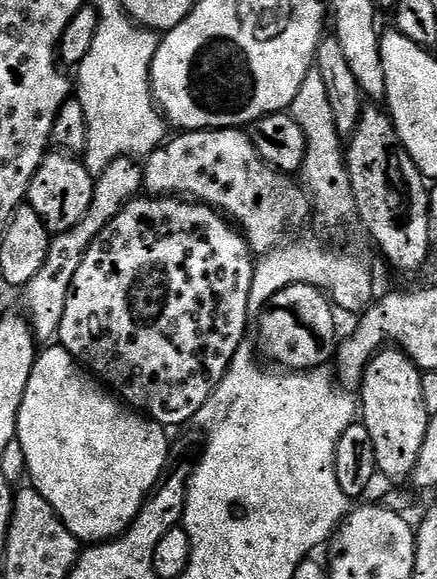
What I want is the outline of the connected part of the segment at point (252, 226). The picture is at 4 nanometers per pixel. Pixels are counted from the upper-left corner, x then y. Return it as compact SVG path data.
M220 127L209 131L182 131L178 136L171 138L169 141L162 144L161 147L155 149L148 156L144 163L144 187L149 194L152 195L169 195L171 197L189 197L191 200L199 203L204 203L208 207L213 207L215 211L222 212L227 219L233 221L240 228L242 236L246 238L246 243L250 246L251 252L255 256L266 255L287 238L286 230L289 227L298 227L306 218L311 218L312 215L312 200L305 190L297 182L293 183L289 174L283 173L276 167L271 167L265 163L260 157L260 153L256 153L256 149L252 145L249 134L245 130L235 129L232 127Z

